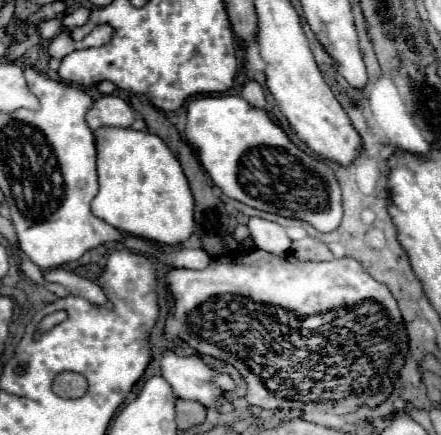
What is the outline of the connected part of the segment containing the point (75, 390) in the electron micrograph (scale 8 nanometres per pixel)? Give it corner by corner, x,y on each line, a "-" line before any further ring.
62,372
54,378
52,390
62,398
80,398
86,392
86,380
76,372

